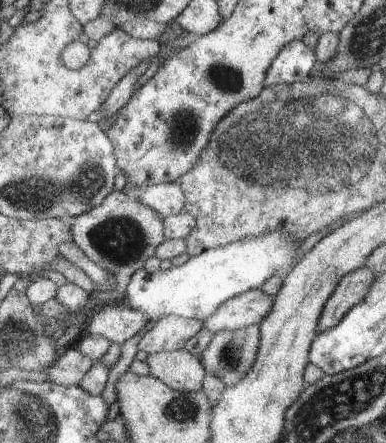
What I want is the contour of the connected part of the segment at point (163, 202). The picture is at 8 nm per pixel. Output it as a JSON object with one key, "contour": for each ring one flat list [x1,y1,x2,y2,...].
{"contour":[[177,182,135,187,131,194,157,211,162,218,179,214,186,203,184,190]]}

